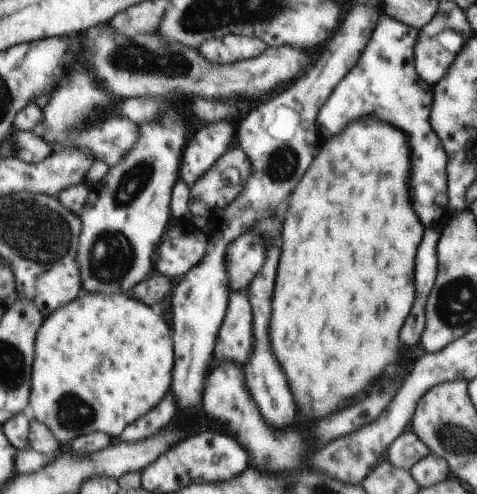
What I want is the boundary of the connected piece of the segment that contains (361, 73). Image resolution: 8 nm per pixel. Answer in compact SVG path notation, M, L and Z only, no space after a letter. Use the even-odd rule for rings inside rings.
M382 14L368 46L364 48L358 64L342 78L342 82L334 88L332 96L320 108L318 114L318 134L322 140L338 134L350 120L362 118L366 114L374 114L380 120L398 126L398 130L410 136L412 148L412 180L410 180L410 196L412 206L424 224L424 238L416 254L416 302L412 312L408 314L402 330L400 342L406 346L416 346L424 332L424 306L426 298L433 290L438 275L437 245L441 232L452 220L452 212L448 207L447 174L449 162L447 151L442 148L438 134L430 126L430 108L432 108L432 88L426 86L416 74L414 66L414 44L418 40L418 30L404 26Z

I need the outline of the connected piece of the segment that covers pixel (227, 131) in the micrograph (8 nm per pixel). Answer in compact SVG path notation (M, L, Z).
M226 122L208 123L190 136L185 147L180 179L190 188L215 166L234 142L234 128Z

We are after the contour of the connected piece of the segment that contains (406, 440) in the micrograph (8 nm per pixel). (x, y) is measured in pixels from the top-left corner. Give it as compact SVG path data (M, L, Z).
M408 429L390 444L386 454L385 460L393 466L410 471L416 462L430 454L430 450Z

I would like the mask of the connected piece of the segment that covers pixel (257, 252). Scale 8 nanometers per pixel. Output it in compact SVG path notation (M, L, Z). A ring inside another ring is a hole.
M253 231L244 232L228 249L229 288L246 289L261 273L267 258L265 238Z

